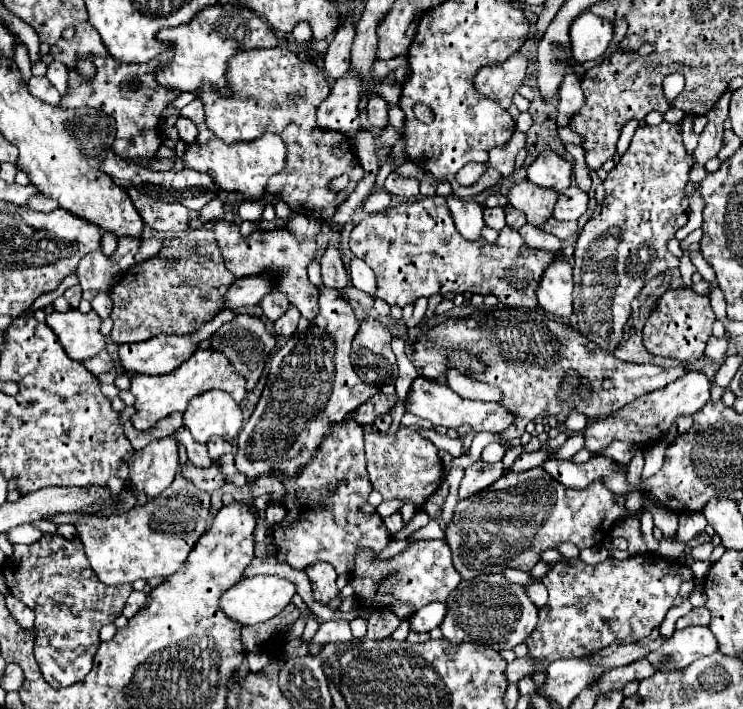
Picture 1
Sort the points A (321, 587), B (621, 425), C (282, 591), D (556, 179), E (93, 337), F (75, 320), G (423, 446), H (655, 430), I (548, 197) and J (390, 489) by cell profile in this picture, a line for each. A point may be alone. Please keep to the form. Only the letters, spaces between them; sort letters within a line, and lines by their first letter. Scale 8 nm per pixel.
A
B H
C
D
E F
G J
I

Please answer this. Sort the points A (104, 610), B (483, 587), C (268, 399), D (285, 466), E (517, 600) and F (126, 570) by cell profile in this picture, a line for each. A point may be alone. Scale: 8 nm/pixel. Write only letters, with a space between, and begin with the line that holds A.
A
B E
C D
F

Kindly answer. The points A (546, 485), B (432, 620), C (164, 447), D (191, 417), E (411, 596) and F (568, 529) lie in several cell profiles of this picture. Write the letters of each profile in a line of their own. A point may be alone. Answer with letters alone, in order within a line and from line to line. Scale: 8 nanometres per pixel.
A F
B
C
D
E

